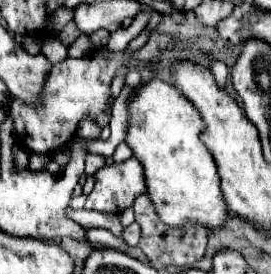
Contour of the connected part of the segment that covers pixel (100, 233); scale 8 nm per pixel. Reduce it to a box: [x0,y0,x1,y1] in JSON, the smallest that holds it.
[87,229,130,255]

